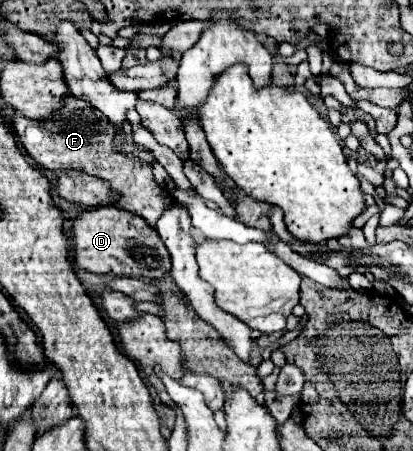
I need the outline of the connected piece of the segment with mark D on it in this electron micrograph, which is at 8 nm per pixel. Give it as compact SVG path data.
M115 206L85 208L73 220L73 258L75 266L95 274L151 278L161 280L169 276L171 260L165 244L157 236L157 230L147 226L141 216L119 210Z

